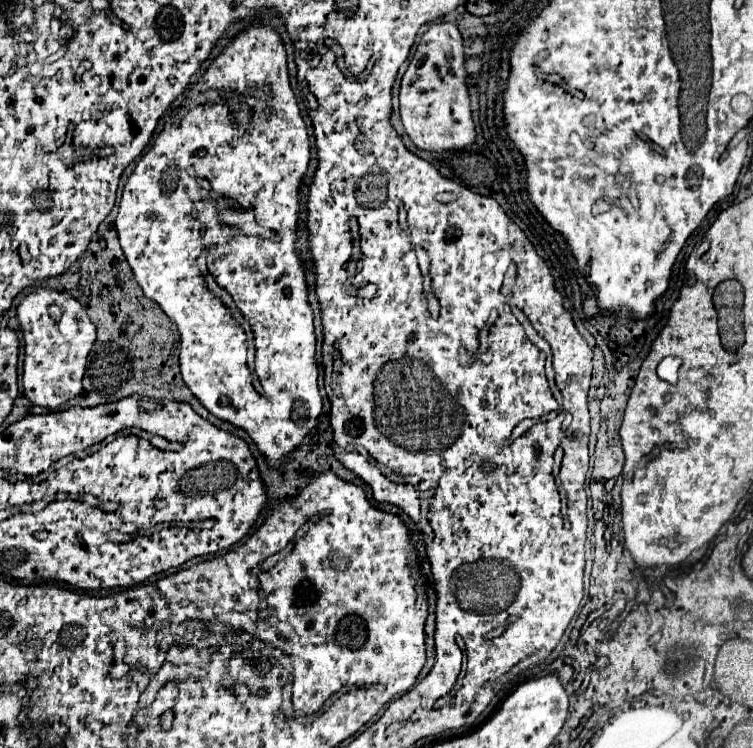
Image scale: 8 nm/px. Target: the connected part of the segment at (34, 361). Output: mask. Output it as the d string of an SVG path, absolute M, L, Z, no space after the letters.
M40 288L18 306L18 324L24 336L24 396L42 408L60 408L82 392L82 376L96 340L96 328L78 300L64 292Z

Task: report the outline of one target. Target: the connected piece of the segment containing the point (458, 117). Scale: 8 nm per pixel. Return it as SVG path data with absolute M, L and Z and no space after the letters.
M434 24L422 34L416 54L402 78L400 116L406 134L420 150L462 150L476 140L476 126L466 86L464 40L458 26Z

